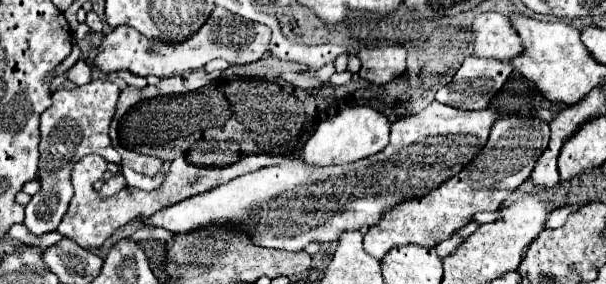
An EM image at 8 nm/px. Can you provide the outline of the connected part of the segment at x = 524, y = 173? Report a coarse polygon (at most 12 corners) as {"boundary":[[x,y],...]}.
{"boundary":[[497,120],[457,176],[369,228],[363,250],[433,248],[529,178],[549,126]]}

